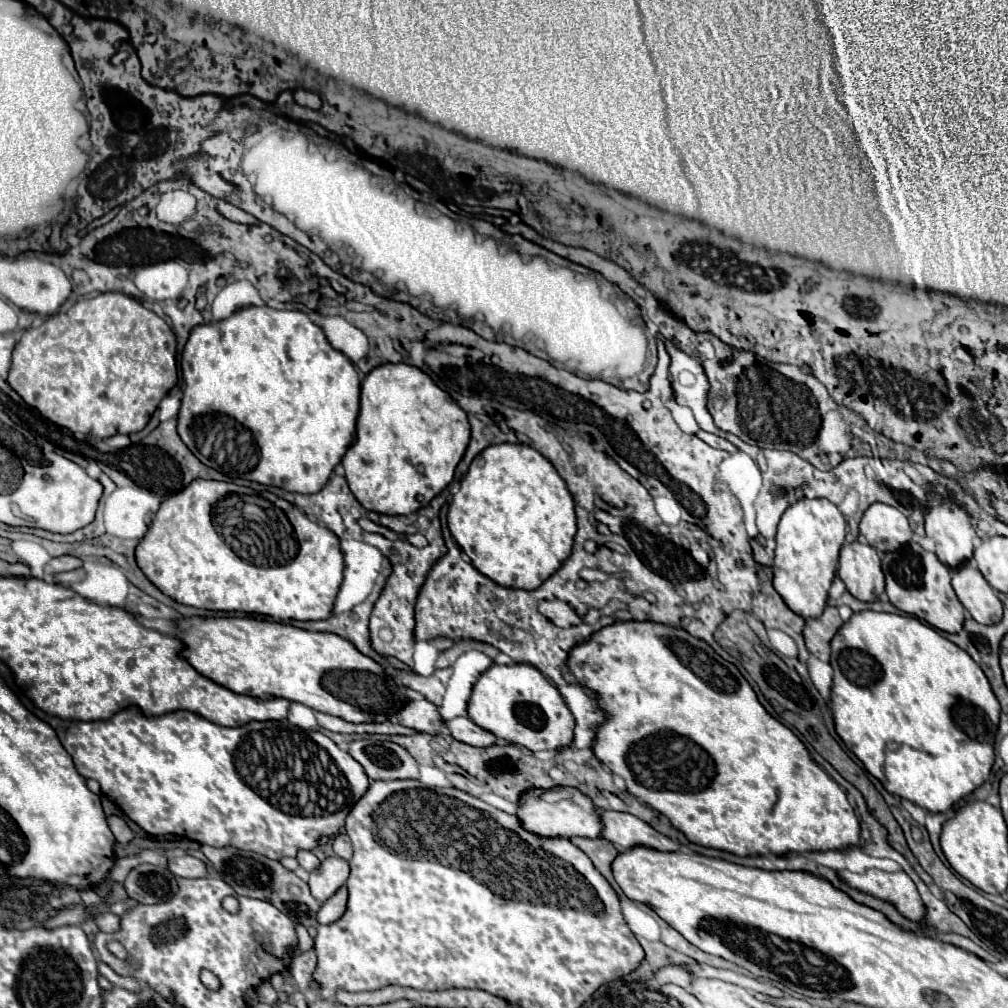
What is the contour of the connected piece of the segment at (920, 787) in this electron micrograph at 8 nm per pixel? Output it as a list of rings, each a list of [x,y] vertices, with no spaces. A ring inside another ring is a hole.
[[[863,610],[853,614],[833,636],[831,640],[831,666],[833,666],[833,688],[831,688],[831,712],[833,712],[833,722],[835,722],[835,732],[839,738],[845,742],[845,746],[861,760],[863,766],[867,768],[869,774],[873,774],[887,792],[907,798],[915,802],[917,806],[929,810],[929,812],[945,812],[953,804],[957,804],[961,798],[969,796],[977,786],[985,782],[985,778],[991,772],[991,766],[995,762],[995,752],[993,752],[993,742],[995,742],[995,732],[997,726],[985,712],[985,708],[999,708],[999,702],[995,700],[995,694],[979,668],[979,664],[959,646],[937,634],[931,626],[923,624],[921,620],[913,616],[901,616],[901,614],[889,614],[889,612],[873,612],[873,610]]]

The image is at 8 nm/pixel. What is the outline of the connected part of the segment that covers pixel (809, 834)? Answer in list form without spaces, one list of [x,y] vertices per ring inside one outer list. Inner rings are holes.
[[[615,622],[611,626],[605,626],[603,630],[595,632],[587,642],[577,644],[569,652],[567,660],[569,670],[577,676],[577,680],[597,694],[599,706],[607,712],[607,722],[599,726],[593,752],[595,756],[613,772],[619,774],[627,782],[627,790],[641,798],[645,804],[649,804],[653,810],[665,814],[675,828],[679,828],[691,842],[715,850],[725,850],[737,856],[759,856],[768,853],[787,854],[803,852],[827,852],[827,850],[843,850],[843,848],[859,848],[861,846],[861,826],[857,816],[853,814],[853,806],[847,800],[847,794],[839,788],[835,780],[831,780],[809,756],[803,742],[781,722],[777,722],[773,716],[767,714],[767,710],[759,704],[753,688],[749,682],[741,676],[741,672],[727,660],[715,654],[715,650],[699,640],[687,634],[681,628],[671,628],[657,622]]]

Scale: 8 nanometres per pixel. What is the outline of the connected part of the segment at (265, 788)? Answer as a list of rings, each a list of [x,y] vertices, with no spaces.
[[[127,706],[119,710],[115,716],[109,720],[95,720],[95,722],[75,722],[67,730],[67,738],[63,742],[65,750],[71,754],[77,770],[85,778],[95,778],[101,784],[103,794],[107,794],[115,804],[121,806],[121,810],[135,822],[139,824],[147,834],[153,836],[165,836],[165,834],[177,834],[191,838],[199,844],[209,844],[209,846],[233,846],[239,850],[251,850],[261,856],[281,860],[283,856],[295,856],[297,850],[313,850],[317,846],[319,836],[335,836],[343,826],[345,818],[351,812],[351,808],[357,804],[357,800],[367,792],[369,788],[369,778],[363,772],[363,766],[343,752],[331,738],[327,738],[321,732],[313,730],[303,730],[293,724],[285,722],[251,722],[245,724],[243,728],[225,728],[219,724],[213,724],[199,714],[179,710],[179,712],[169,712],[161,716],[145,716],[139,708]]]

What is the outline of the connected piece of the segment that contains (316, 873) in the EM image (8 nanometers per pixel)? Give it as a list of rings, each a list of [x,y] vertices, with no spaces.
[[[329,856],[309,874],[309,888],[315,900],[329,900],[349,878],[349,864],[339,856]]]

